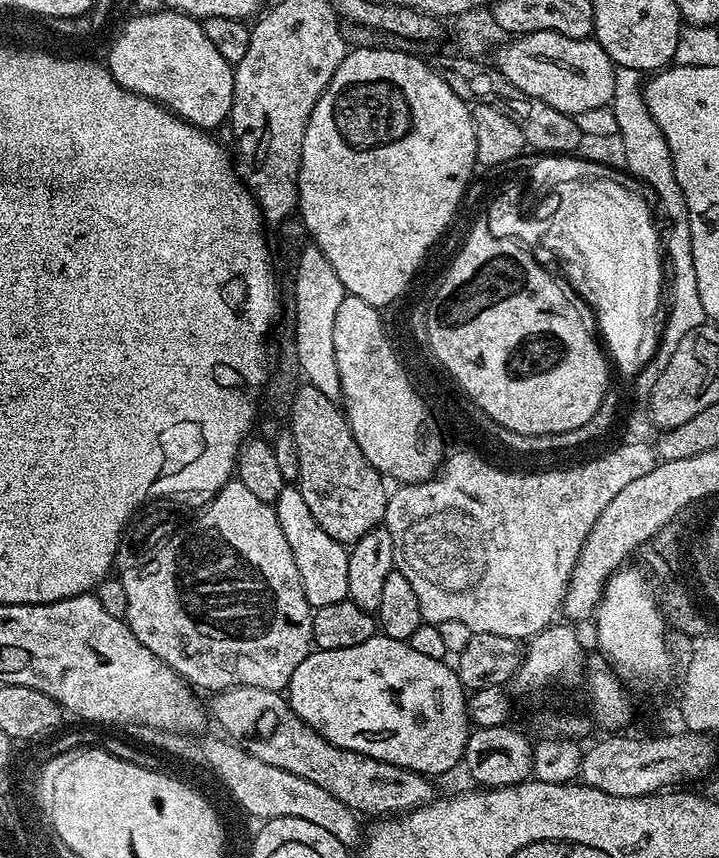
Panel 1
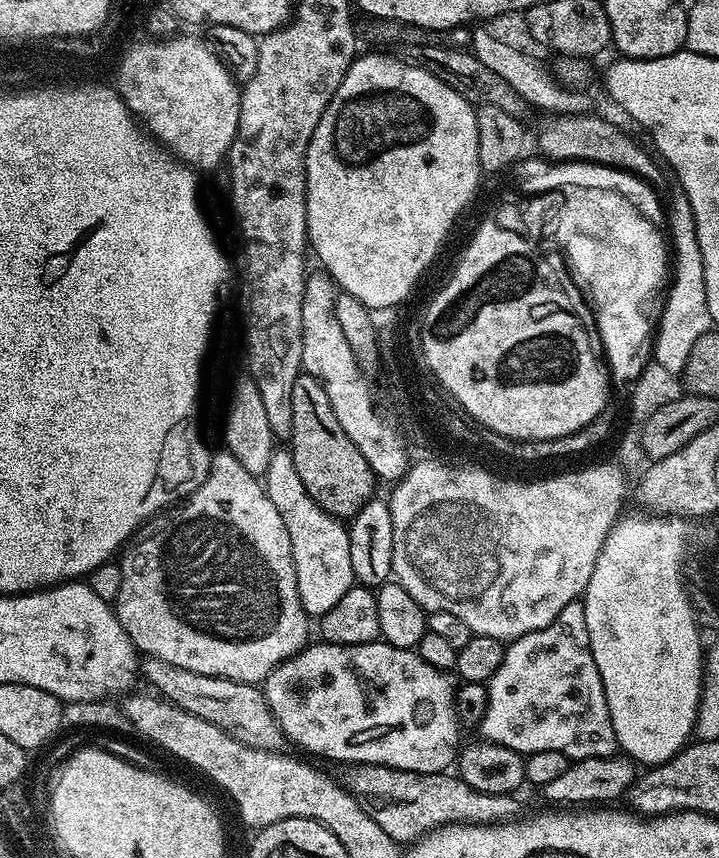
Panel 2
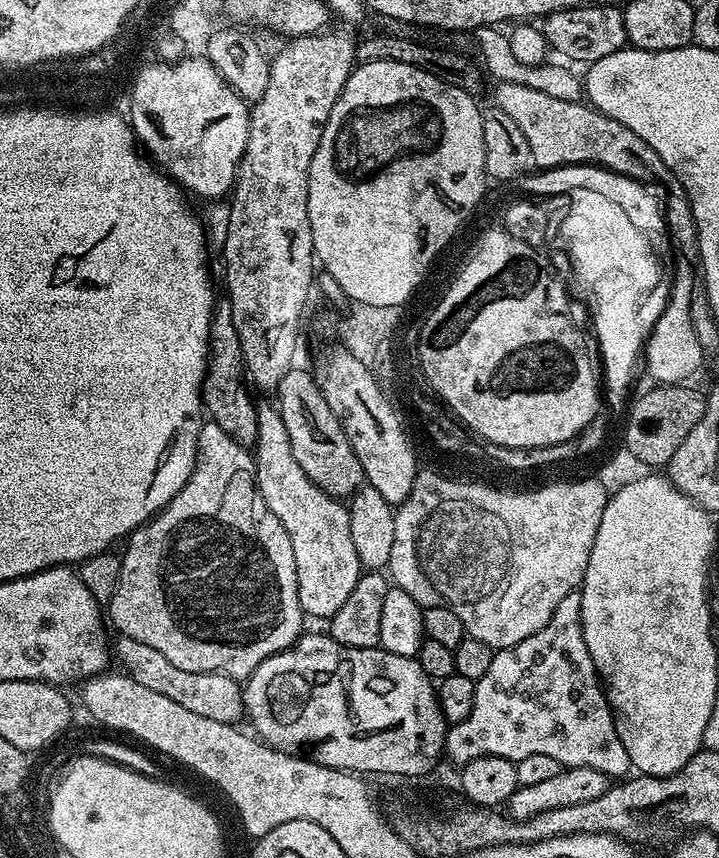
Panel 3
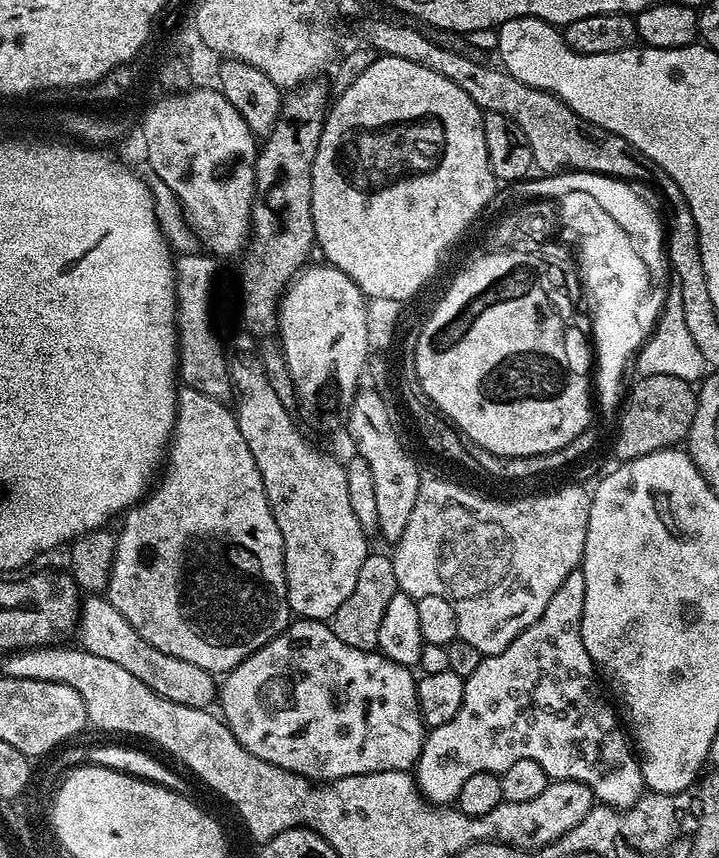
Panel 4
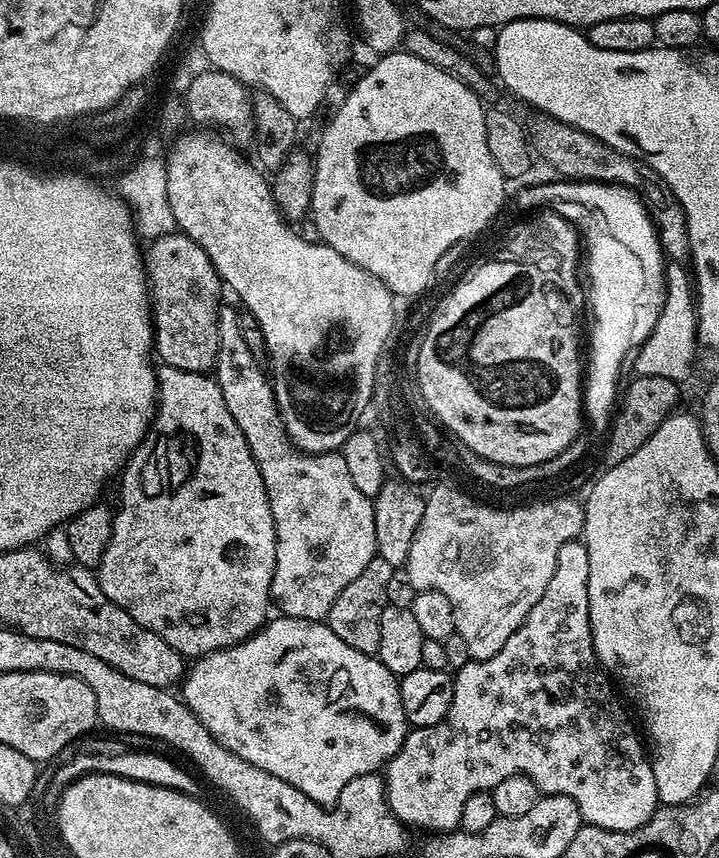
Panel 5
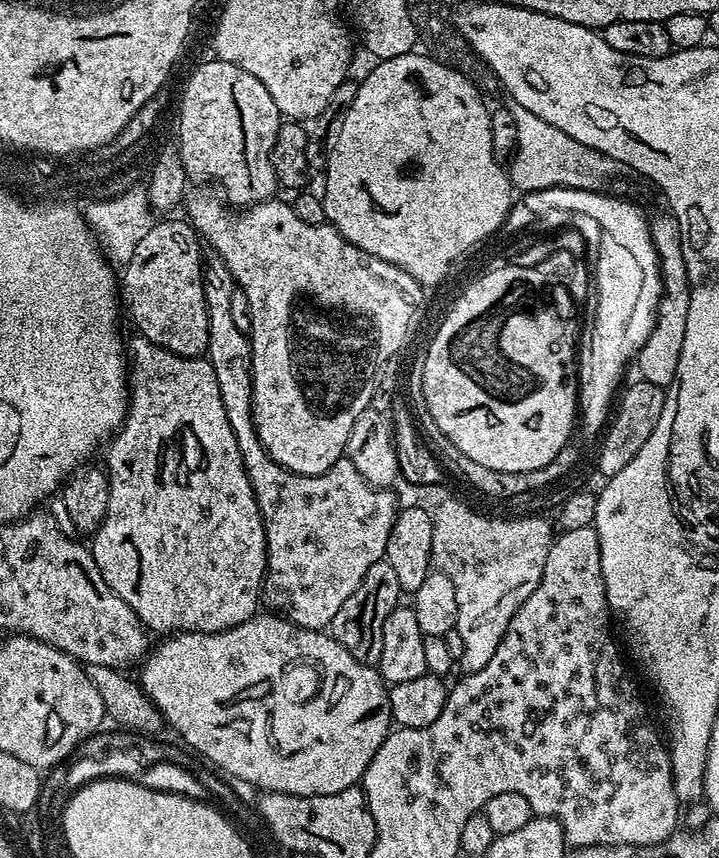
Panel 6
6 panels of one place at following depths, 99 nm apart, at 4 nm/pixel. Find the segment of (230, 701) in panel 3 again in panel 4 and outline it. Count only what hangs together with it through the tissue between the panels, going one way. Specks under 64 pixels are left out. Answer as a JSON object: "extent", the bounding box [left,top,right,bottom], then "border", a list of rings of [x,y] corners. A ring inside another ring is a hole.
{"extent":[78,594,214,708],"border":[[[88,594],[83,597],[78,617],[78,640],[79,647],[86,649],[90,654],[98,654],[98,658],[106,658],[122,666],[138,678],[138,682],[146,682],[154,694],[162,698],[170,698],[170,702],[178,702],[182,706],[194,706],[195,708],[208,708],[211,700],[214,700],[214,676],[213,673],[194,666],[194,662],[182,662],[169,652],[158,650],[114,606],[100,594]]]}

